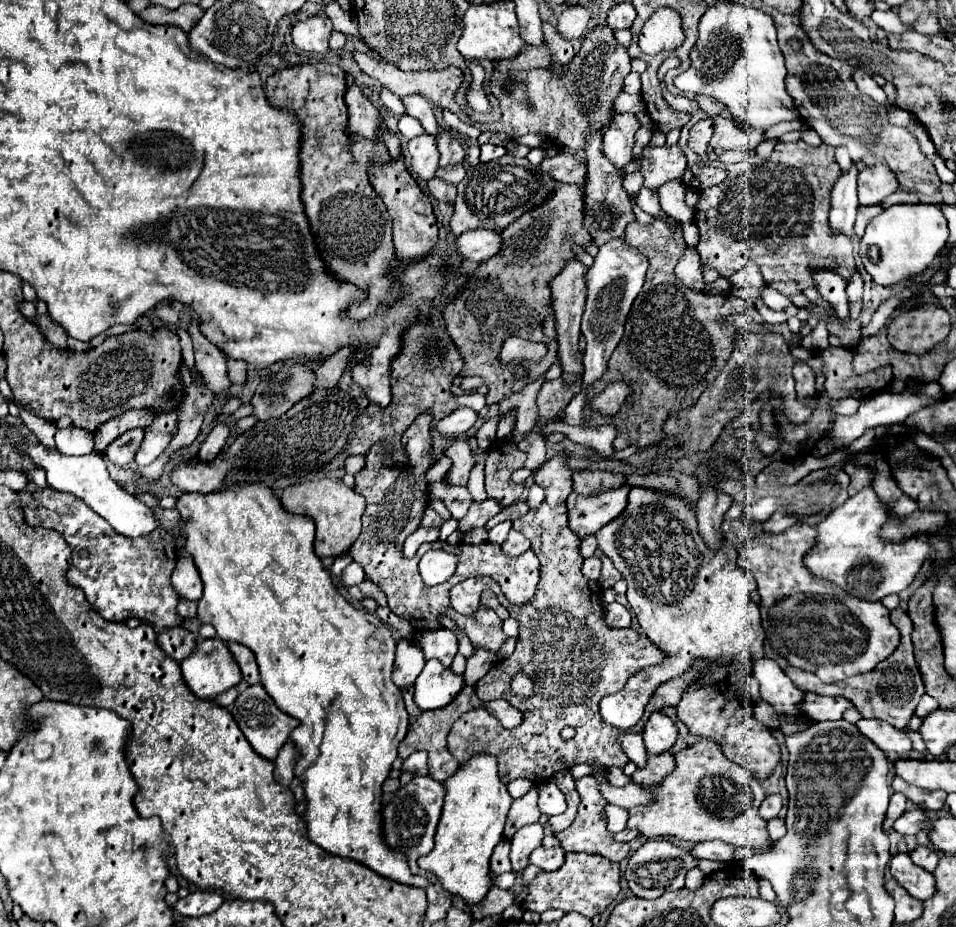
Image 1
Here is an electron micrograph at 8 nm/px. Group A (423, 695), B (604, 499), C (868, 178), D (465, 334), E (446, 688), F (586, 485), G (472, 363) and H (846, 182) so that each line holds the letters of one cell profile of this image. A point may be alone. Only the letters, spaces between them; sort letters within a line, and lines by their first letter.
A E
B
C
D G
F
H

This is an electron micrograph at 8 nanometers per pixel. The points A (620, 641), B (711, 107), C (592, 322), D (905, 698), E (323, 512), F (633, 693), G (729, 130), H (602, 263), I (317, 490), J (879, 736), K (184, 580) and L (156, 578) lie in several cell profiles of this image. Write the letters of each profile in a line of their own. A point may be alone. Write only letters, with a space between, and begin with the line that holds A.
A
B
C H
D
E I
F
G
J
K
L

